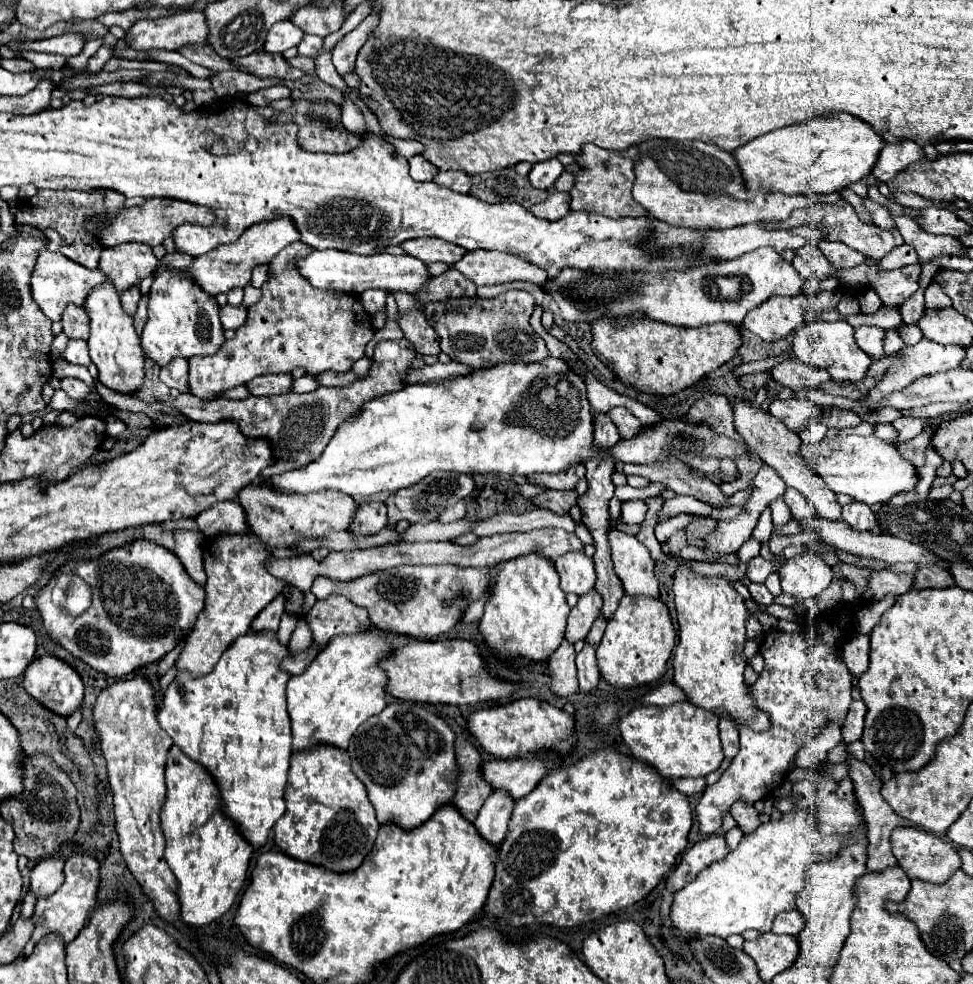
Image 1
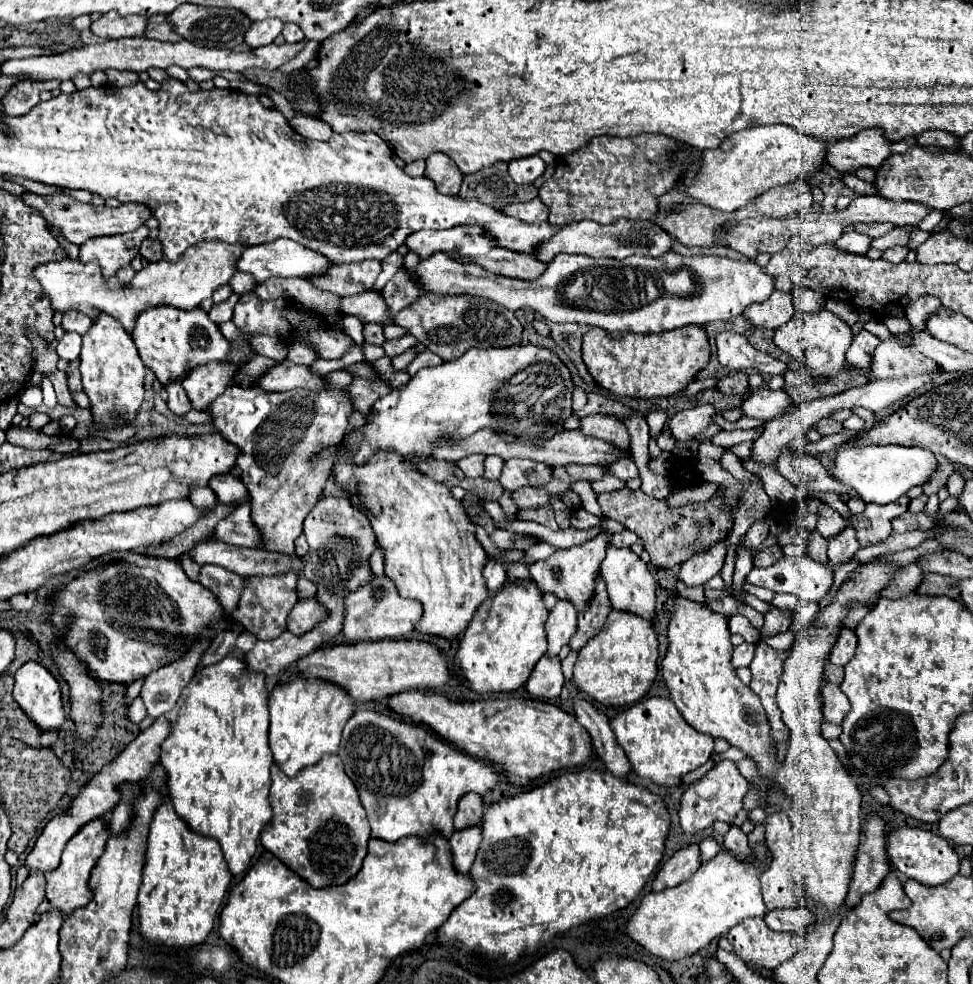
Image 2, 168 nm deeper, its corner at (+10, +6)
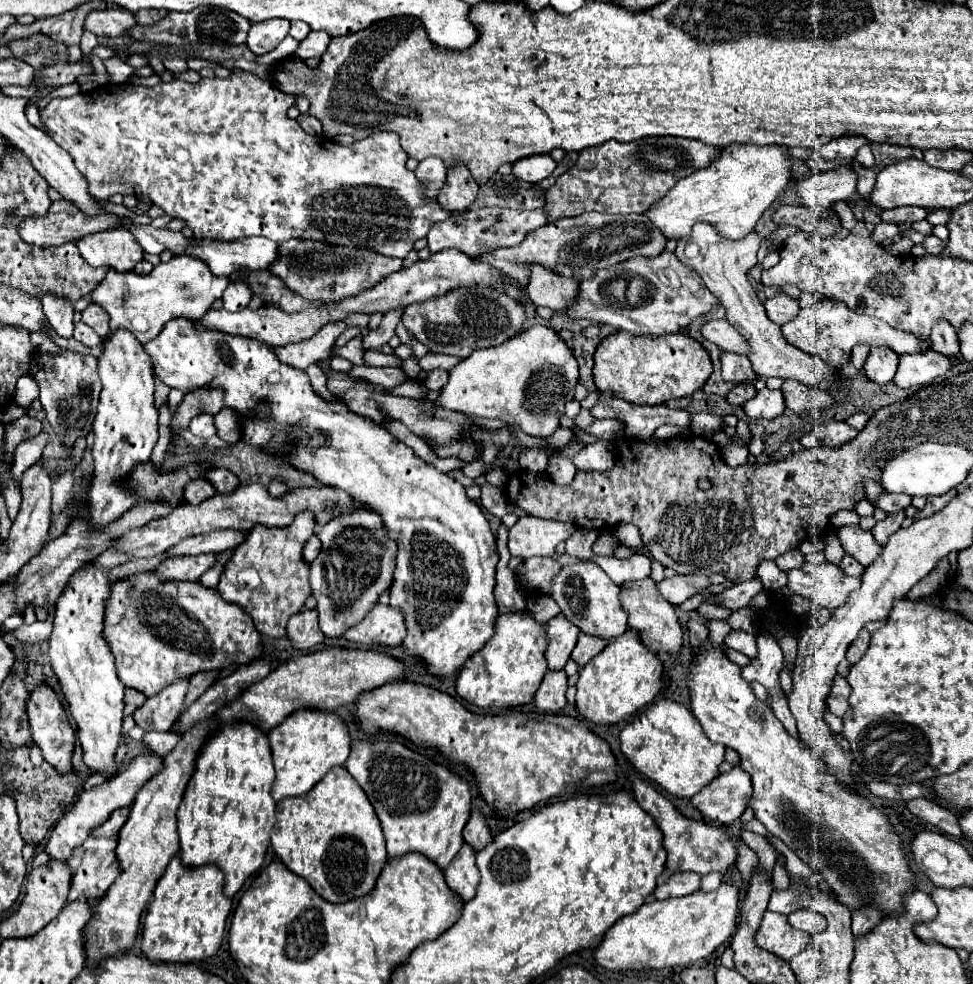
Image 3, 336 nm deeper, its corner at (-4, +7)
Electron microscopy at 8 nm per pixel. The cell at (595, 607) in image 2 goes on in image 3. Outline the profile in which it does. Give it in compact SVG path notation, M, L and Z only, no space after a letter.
M581 633L579 639L577 639L577 645L575 645L573 653L571 653L571 659L573 659L577 665L583 667L583 665L587 665L605 645L607 645L607 643L605 643L603 639L599 639L599 637L589 637L589 635Z

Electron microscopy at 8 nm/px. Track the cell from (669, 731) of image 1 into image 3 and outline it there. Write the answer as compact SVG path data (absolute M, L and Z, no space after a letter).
M669 699L655 701L641 711L621 729L619 739L621 753L631 761L631 765L649 781L657 783L669 795L679 799L691 799L705 785L709 785L719 775L719 765L723 763L725 753L723 745L707 739L699 721L685 705Z

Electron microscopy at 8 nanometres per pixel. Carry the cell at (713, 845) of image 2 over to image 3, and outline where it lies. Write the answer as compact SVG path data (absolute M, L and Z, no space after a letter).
M709 873L701 877L701 891L715 891L721 885L721 875L719 873Z

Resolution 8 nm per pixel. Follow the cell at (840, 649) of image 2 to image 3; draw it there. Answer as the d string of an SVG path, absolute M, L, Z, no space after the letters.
M861 629L859 637L849 645L849 649L847 649L847 661L849 661L851 665L853 665L853 663L857 663L857 661L867 653L869 639L871 639L869 631L867 631L867 629Z

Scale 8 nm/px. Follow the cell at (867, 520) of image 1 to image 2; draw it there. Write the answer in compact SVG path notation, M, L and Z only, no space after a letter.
M843 518L843 520L845 520L845 528L837 536L827 540L829 542L829 550L827 550L829 566L847 562L859 550L859 540L857 540L857 532L853 524L849 522L849 518Z

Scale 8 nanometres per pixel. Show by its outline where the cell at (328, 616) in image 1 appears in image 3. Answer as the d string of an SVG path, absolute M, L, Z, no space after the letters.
M299 611L287 623L287 637L299 651L309 651L323 641L323 633L317 625L317 611Z

